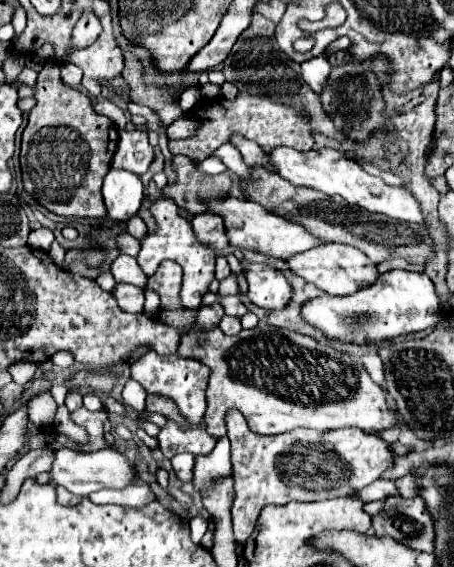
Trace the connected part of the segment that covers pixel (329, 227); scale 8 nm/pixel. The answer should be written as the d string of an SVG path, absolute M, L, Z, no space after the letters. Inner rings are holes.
M253 168L253 178L249 182L241 182L241 186L247 190L249 200L259 202L269 210L275 210L283 218L301 222L301 226L313 230L313 234L321 234L325 242L355 246L377 264L385 262L387 258L405 258L405 260L419 258L425 262L435 256L433 240L425 230L425 226L417 226L409 222L393 222L383 214L369 214L359 206L349 206L347 202L341 202L341 198L339 200L329 198L327 194L321 194L317 190L293 188L291 182L285 182L279 174L269 174L267 170Z

